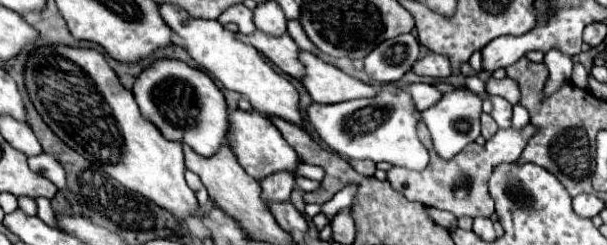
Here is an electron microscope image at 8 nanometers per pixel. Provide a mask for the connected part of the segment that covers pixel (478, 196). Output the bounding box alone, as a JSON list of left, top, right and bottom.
[387,121,537,217]

